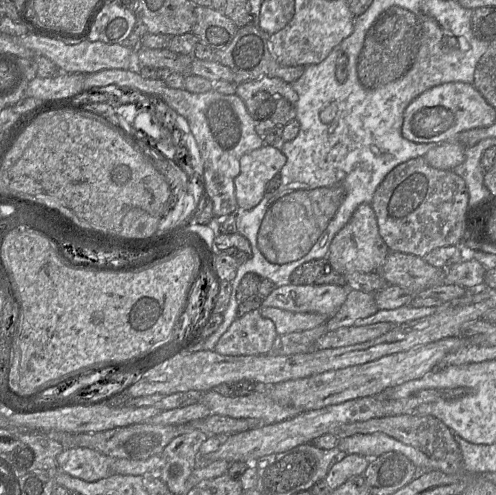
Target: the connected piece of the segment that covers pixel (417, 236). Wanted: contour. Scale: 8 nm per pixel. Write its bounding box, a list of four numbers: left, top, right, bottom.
[371,157,474,257]

